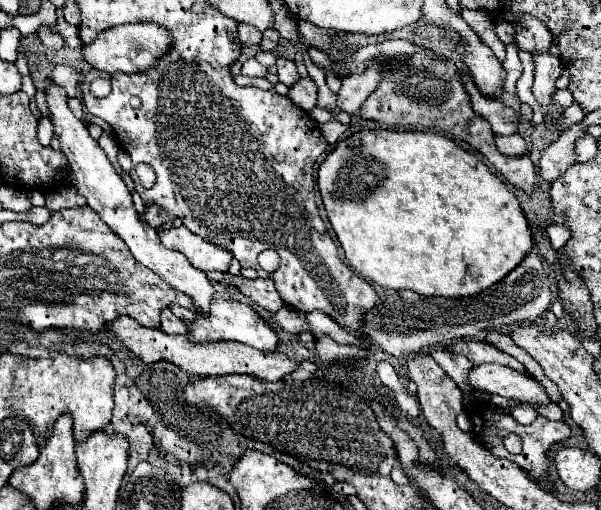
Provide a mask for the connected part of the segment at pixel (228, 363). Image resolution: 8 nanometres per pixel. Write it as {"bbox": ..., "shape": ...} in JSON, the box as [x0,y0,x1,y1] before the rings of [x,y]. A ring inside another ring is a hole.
{"bbox":[105,316,297,382],"shape":[[[121,316],[108,324],[105,329],[114,334],[135,354],[139,356],[145,364],[153,364],[157,360],[169,360],[177,364],[179,368],[185,368],[185,372],[193,372],[197,376],[227,376],[227,374],[249,374],[261,380],[277,382],[285,374],[291,374],[297,364],[283,356],[281,352],[269,352],[263,354],[251,346],[233,341],[223,342],[191,342],[187,336],[171,336],[155,328],[145,328],[137,324],[133,318]]]}

